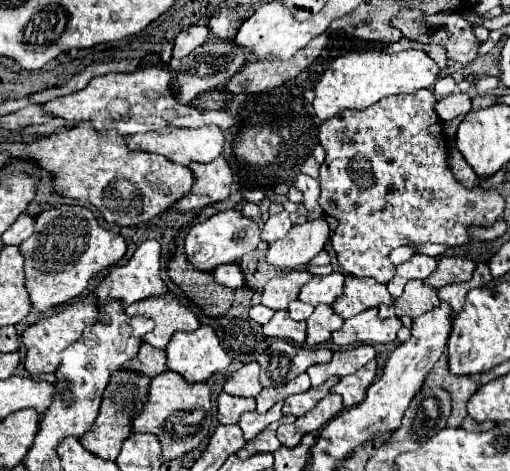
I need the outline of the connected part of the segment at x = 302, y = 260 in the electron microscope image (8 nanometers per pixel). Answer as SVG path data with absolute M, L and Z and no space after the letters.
M311 219L303 225L293 225L285 237L281 237L269 245L267 261L271 265L277 265L279 269L299 269L299 267L307 265L325 247L327 239L329 239L329 225L323 219Z

